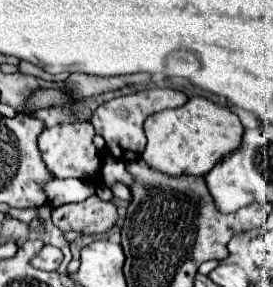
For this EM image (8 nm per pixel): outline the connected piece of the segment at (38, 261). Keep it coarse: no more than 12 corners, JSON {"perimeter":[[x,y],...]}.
{"perimeter":[[44,246],[32,260],[38,270],[58,270],[64,254],[60,248]]}

